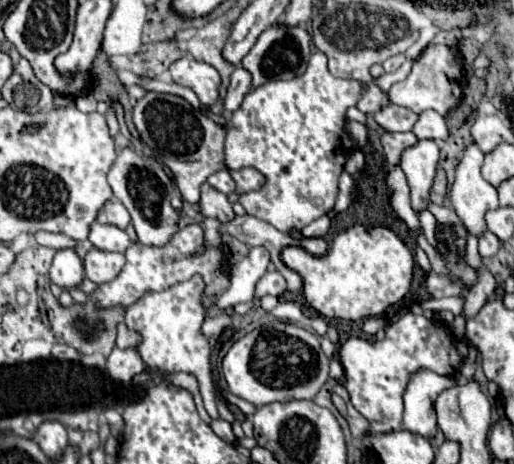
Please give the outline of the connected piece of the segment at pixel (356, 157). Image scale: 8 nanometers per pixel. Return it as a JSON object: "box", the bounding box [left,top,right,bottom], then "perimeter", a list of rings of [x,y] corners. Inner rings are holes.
{"box":[346,151,364,177],"perimeter":[[[356,151],[356,153],[352,153],[350,159],[346,161],[346,173],[348,173],[350,177],[354,177],[356,173],[362,173],[362,171],[364,171],[364,155],[362,155],[360,151]]]}

